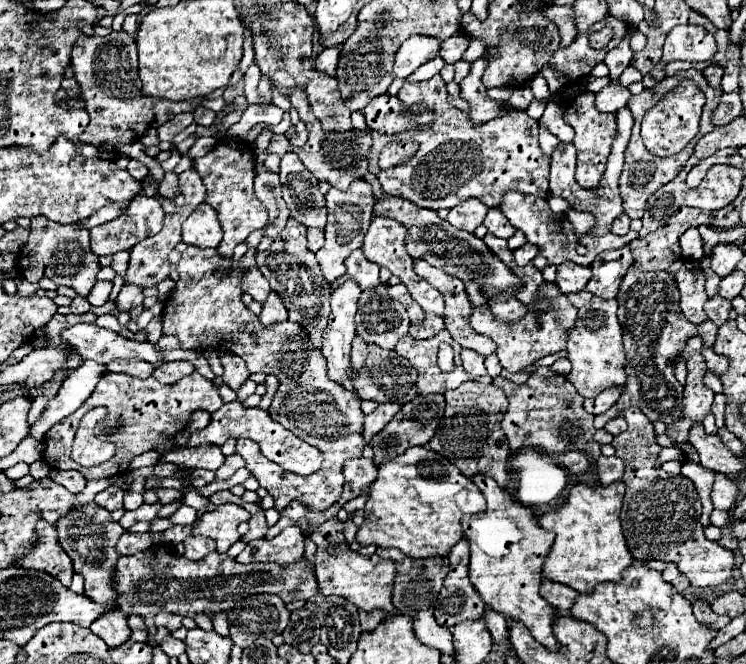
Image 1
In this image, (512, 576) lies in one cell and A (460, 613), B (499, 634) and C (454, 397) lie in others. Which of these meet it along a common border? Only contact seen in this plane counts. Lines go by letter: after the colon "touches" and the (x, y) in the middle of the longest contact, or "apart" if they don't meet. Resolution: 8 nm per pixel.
A: touches (469, 577)
B: touches (498, 612)
C: touches (491, 478)

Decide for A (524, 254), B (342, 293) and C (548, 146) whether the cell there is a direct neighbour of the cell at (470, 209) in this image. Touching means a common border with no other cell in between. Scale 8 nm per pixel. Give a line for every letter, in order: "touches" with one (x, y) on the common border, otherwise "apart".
A: apart
B: apart
C: apart

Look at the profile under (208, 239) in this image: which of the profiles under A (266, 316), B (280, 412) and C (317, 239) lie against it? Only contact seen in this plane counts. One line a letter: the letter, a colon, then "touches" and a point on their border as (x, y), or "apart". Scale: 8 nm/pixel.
A: apart
B: touches (201, 247)
C: apart

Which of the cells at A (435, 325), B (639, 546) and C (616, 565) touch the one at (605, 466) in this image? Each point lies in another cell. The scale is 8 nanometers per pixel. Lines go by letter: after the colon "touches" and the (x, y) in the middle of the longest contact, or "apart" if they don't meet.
A: apart
B: touches (623, 464)
C: touches (609, 483)

